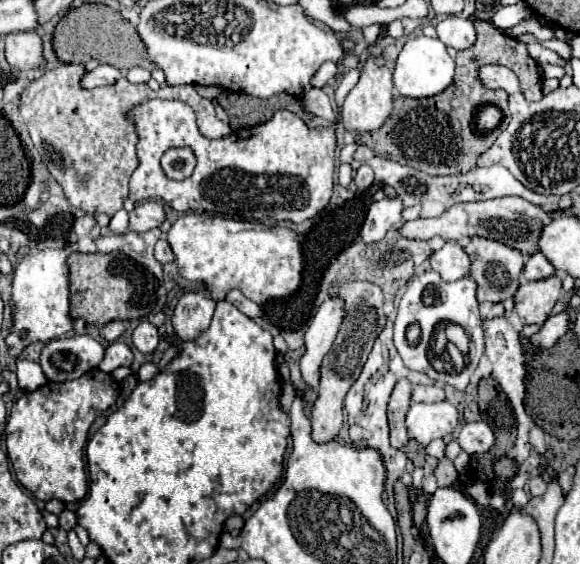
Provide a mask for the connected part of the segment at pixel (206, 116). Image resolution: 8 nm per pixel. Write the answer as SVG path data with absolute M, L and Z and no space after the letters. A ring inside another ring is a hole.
M76 63L52 69L40 79L32 81L20 99L22 119L44 165L64 189L70 205L82 209L84 213L114 215L118 209L122 209L122 203L128 197L130 175L140 163L136 155L136 125L132 125L130 119L130 111L136 105L154 97L180 99L194 109L198 129L204 137L214 139L232 133L230 125L216 117L214 103L200 97L192 85L162 87L160 91L152 91L148 85L132 85L128 79L120 79L110 87L84 89L80 87L84 73L86 71ZM80 173L88 173L88 181L84 185L80 185L76 179Z

